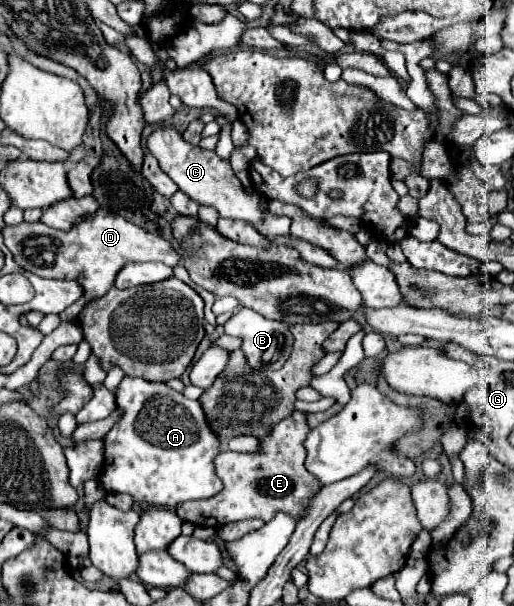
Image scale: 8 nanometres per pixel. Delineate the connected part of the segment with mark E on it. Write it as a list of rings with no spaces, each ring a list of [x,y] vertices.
[[[295,410],[289,418],[275,424],[273,432],[261,440],[259,454],[239,454],[225,450],[215,458],[215,472],[223,482],[223,492],[213,498],[183,502],[175,508],[177,516],[183,522],[195,526],[223,526],[229,522],[239,522],[245,518],[261,518],[269,522],[275,512],[287,512],[297,520],[303,518],[307,504],[321,490],[319,482],[305,470],[305,448],[303,440],[309,432],[305,414]]]

